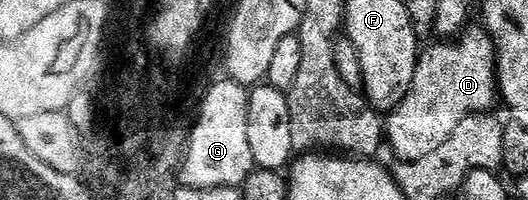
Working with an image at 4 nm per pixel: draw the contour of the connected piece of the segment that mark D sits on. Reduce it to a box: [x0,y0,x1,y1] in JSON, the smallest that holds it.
[387,26,499,161]

